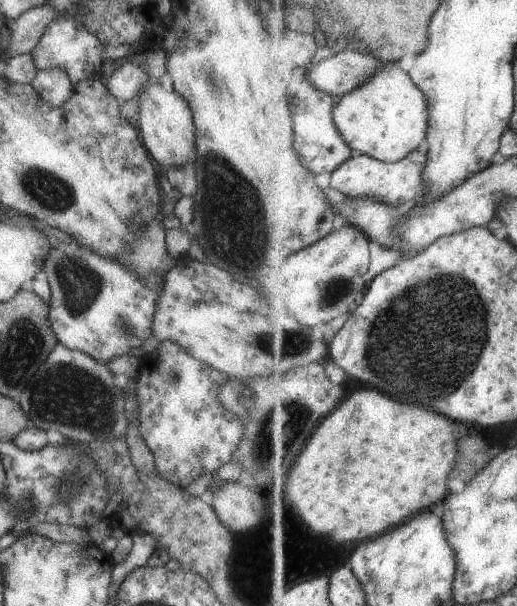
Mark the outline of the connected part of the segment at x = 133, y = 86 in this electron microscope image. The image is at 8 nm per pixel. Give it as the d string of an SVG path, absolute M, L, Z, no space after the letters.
M126 61L113 70L105 87L121 104L132 97L136 97L148 80L148 73L145 73L140 65Z

